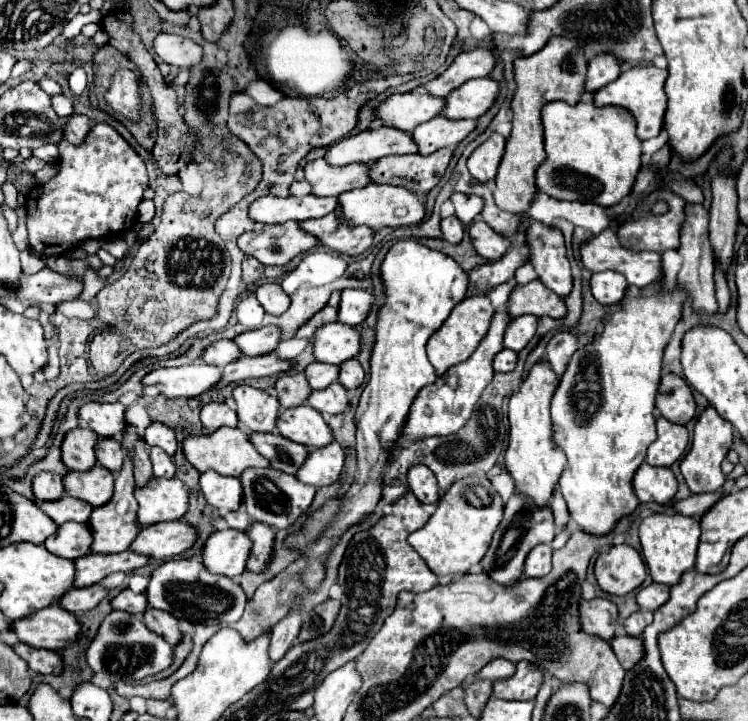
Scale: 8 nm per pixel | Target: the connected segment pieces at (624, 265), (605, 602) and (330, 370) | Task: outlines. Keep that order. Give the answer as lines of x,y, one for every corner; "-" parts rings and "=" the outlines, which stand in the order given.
606,228
598,236
590,238
588,242
584,242
580,246
580,258
582,258
582,264
590,272
614,270
614,272
620,272
628,280
628,284
634,284
638,288
644,288
652,280
658,280
660,268
662,268
662,260
660,260
658,252
636,252
636,250
628,250
628,248
620,246
620,242
616,238
616,232
612,228
=
608,598
580,600
578,618
580,618
580,626
588,634
596,634
604,640
610,640
616,630
618,610
616,610
616,604
610,602
=
312,362
306,368
306,378
312,390
322,390
334,380
338,380
338,366
328,366
324,362

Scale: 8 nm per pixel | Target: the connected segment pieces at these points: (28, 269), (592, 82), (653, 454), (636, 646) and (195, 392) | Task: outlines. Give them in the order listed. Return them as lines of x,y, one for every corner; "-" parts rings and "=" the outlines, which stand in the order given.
26,249
20,253
22,272
32,275
46,266
45,259
37,256
31,249
=
598,54
598,58
590,60
588,68
588,78
586,78
586,92
594,94
608,82
616,80
620,76
620,58
616,54
=
664,416
656,420
656,430
658,430
658,438
650,444
646,462
650,466
670,466
686,450
688,430
686,426
668,422
=
618,634
616,638
612,638
610,646
626,670
630,670
644,656
644,646
642,646
640,636
632,638
628,634
=
202,362
178,368
154,368
144,378
144,386
154,386
168,398
194,398
214,386
222,378
222,370

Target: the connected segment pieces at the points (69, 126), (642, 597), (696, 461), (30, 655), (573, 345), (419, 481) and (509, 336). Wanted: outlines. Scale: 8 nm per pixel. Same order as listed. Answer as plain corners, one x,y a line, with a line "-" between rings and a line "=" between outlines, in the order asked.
72,114
64,126
64,140
72,142
72,144
80,144
84,140
84,136
88,134
90,126
92,126
92,120
88,116
=
652,582
650,586
646,586
646,588
642,588
640,592
638,592
638,596
636,596
636,600
638,600
638,606
642,608
642,610
656,610
656,608
660,608
662,604
666,604
666,600
670,598
670,586
666,586
666,584
656,584
656,582
=
706,406
706,410
698,416
694,424
694,438
692,438
690,452
680,462
680,470
690,492
716,492
724,486
726,476
722,474
720,464
726,458
730,446
732,446
732,424
720,418
720,414
712,410
712,406
=
16,644
12,646
18,656
22,656
28,662
28,668
38,672
38,674
60,674
62,670
62,660
58,652
44,650
44,648
32,648
28,644
=
562,330
562,332
556,332
556,334
552,336
552,340
548,342
544,358
552,364
552,368
556,370
556,374
562,376
564,370
566,370
566,364
568,364
570,356
572,356
576,350
578,350
578,338
576,338
572,332
=
412,466
408,470
408,486
420,502
438,502
438,482
428,466
=
520,316
508,322
508,330
504,332
504,348
510,348
514,352
520,352
530,338
536,334
536,316

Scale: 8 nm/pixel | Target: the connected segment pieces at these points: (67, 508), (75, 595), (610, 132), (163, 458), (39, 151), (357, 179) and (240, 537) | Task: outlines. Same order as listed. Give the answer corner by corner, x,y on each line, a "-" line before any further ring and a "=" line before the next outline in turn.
64,496
58,498
56,502
36,502
40,510
44,510
44,514
48,514
56,524
64,524
64,522
86,522
92,506
88,502
82,502
78,498
72,496
=
86,586
86,588
72,588
68,594
64,594
64,598
60,598
60,602
56,602
58,606
62,606
68,612
86,612
90,608
94,608
108,592
100,586
=
548,102
542,108
542,126
544,126
544,146
546,146
546,160
536,168
536,188
556,200
570,200
570,202
594,202
600,206
614,206
618,204
624,196
630,194
632,182
640,170
640,140
636,136
636,122
632,118
632,114
626,108
616,108
616,106
604,106
604,108
596,108
592,102
578,102
578,104
566,104
566,102
=
152,446
150,448
150,460
152,460
152,468
154,468
154,476
164,476
164,478
172,478
176,468
174,462
168,454
164,454
164,450
=
48,144
48,146
42,146
42,148
36,148
36,150
32,150
32,154
34,154
36,158
42,158
44,162
50,162
50,164
54,164
54,162
58,160
58,148
56,148
54,144
=
324,158
308,162
304,166
304,180
312,186
316,196
338,196
346,190
362,188
370,182
366,164
348,164
348,166
330,166
=
214,530
202,546
202,560
210,574
236,578
244,572
252,542
240,530

